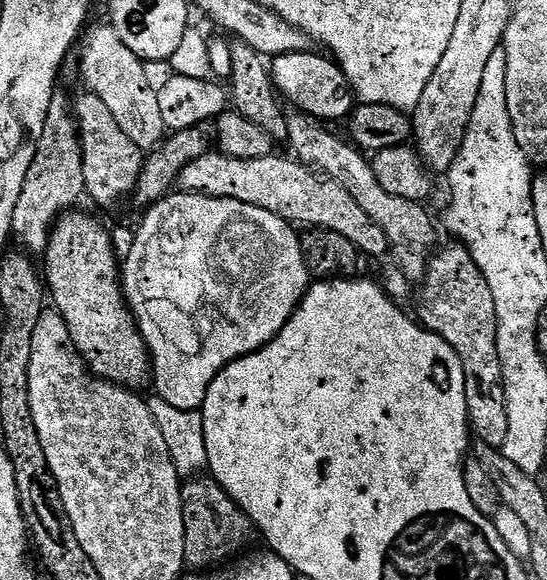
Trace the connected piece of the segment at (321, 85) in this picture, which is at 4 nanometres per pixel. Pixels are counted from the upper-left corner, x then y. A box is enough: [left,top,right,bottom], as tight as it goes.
[271,51,355,123]

